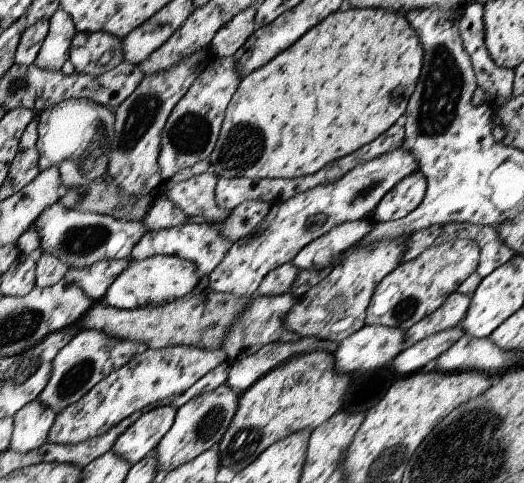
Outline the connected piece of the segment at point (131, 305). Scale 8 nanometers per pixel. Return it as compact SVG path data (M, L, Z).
M156 255L148 257L144 260L130 260L130 264L114 279L108 287L107 293L104 295L102 302L120 310L138 310L151 306L160 306L171 303L176 299L181 299L191 294L193 289L198 287L200 281L205 281L197 275L195 263L188 259L176 255Z

